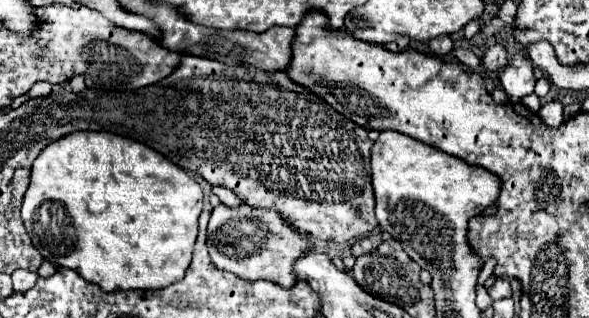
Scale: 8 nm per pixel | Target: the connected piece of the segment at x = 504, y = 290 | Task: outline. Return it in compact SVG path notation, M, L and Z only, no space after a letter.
M497 279L495 285L489 289L489 297L491 297L493 301L511 297L511 293L513 293L513 291L511 291L511 285L509 285L509 281L505 281L505 279Z

